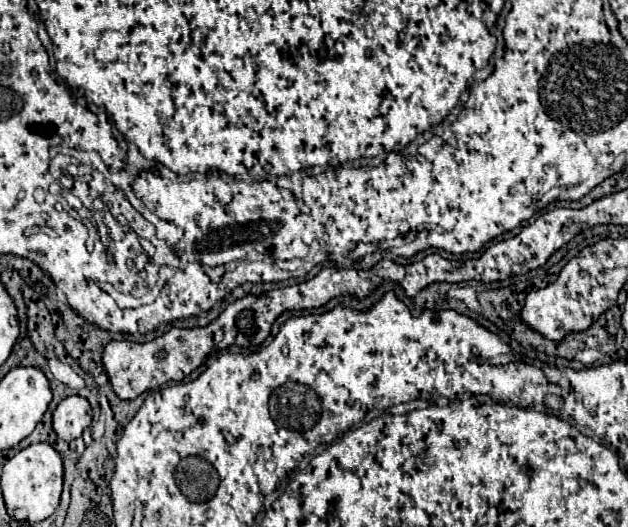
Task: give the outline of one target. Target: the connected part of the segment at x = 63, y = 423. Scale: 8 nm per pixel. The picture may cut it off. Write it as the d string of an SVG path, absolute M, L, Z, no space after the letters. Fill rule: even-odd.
M79 395L63 399L53 411L53 431L59 439L71 441L81 437L81 433L91 425L91 405Z

